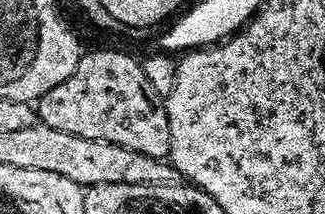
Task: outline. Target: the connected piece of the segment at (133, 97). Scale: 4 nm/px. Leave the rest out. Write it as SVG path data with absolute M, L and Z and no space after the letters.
M123 50L80 53L77 68L57 88L37 100L37 118L49 128L89 140L121 144L138 154L166 159L171 153L169 116L164 95L149 84L138 57Z

